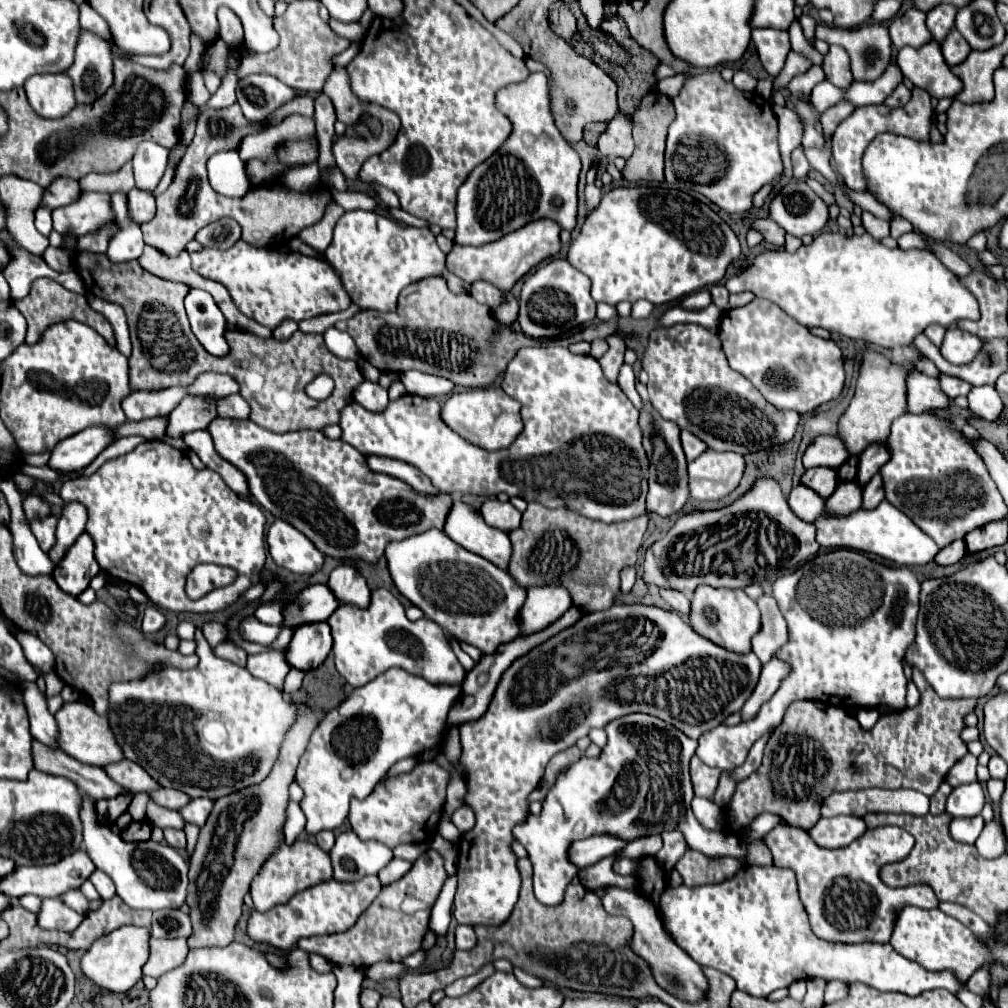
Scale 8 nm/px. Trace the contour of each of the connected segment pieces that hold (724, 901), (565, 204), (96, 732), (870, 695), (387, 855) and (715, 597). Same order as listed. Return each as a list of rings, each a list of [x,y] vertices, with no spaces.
[[[745,864],[731,880],[725,880],[721,884],[691,888],[685,884],[677,888],[667,886],[667,890],[659,898],[659,914],[675,944],[683,948],[697,964],[729,974],[741,992],[759,998],[767,998],[777,988],[789,988],[793,982],[813,976],[823,980],[841,980],[845,984],[863,982],[881,992],[901,992],[907,996],[917,996],[925,990],[935,988],[947,988],[951,992],[963,988],[959,986],[959,982],[955,982],[955,978],[951,978],[951,974],[931,974],[919,964],[903,958],[891,948],[891,944],[831,944],[815,938],[815,934],[811,934],[807,912],[797,892],[797,876],[789,868]]]
[[[543,72],[531,74],[525,82],[511,84],[497,92],[497,108],[511,118],[513,132],[509,140],[495,152],[497,156],[487,158],[479,164],[463,186],[457,192],[457,228],[455,228],[455,244],[481,246],[501,236],[523,228],[527,222],[535,222],[541,218],[549,218],[557,222],[563,230],[573,232],[577,226],[577,182],[581,172],[579,154],[565,142],[561,132],[557,130],[551,110],[549,110],[549,80]]]
[[[71,702],[71,704],[63,704],[63,708],[55,714],[57,726],[59,726],[59,738],[57,738],[57,746],[69,754],[71,758],[83,762],[83,764],[91,764],[91,766],[109,766],[113,762],[121,762],[123,754],[119,754],[119,746],[115,746],[115,740],[111,738],[111,730],[109,730],[109,722],[105,716],[99,716],[91,706],[83,704],[83,702]]]
[[[833,550],[805,562],[793,574],[777,578],[773,582],[773,596],[789,628],[789,640],[773,656],[785,662],[791,672],[781,680],[781,686],[771,696],[771,700],[763,704],[759,718],[741,722],[737,726],[721,724],[699,738],[697,756],[707,766],[721,770],[733,770],[741,766],[747,758],[747,750],[759,738],[759,734],[777,726],[783,720],[787,706],[795,700],[813,700],[839,708],[905,708],[907,680],[903,674],[903,656],[915,638],[915,622],[919,610],[919,582],[909,568],[883,566],[855,550]]]
[[[353,830],[341,832],[329,852],[333,878],[339,882],[357,882],[377,874],[393,860],[393,852],[375,840],[361,842]]]
[[[699,586],[691,598],[689,624],[697,634],[709,638],[729,652],[749,654],[751,638],[761,630],[761,612],[757,608],[757,602],[751,600],[743,590]]]

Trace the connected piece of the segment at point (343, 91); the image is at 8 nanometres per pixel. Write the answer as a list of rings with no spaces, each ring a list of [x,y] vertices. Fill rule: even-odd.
[[[337,66],[337,68],[329,74],[329,78],[327,78],[327,82],[325,82],[325,86],[323,86],[321,92],[331,98],[333,106],[335,106],[337,120],[341,120],[341,122],[351,122],[351,124],[353,124],[353,122],[357,122],[359,116],[365,112],[365,110],[363,110],[365,104],[361,104],[361,102],[351,94],[351,90],[349,90],[349,86],[347,86],[347,72],[345,72],[345,68],[341,68],[341,66]]]

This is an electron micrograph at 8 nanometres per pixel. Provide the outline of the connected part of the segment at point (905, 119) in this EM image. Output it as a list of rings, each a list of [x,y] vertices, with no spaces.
[[[913,88],[913,96],[907,106],[903,108],[887,108],[887,106],[857,106],[849,118],[845,118],[832,137],[832,165],[837,174],[843,178],[843,182],[853,190],[865,190],[865,180],[861,174],[861,156],[869,142],[881,134],[881,132],[895,132],[903,136],[911,136],[915,140],[927,140],[929,138],[929,124],[931,124],[931,96],[927,90]]]

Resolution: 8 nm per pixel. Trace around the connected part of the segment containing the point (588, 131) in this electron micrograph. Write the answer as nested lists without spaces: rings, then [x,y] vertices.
[[[587,124],[587,128],[583,128],[583,140],[589,146],[597,146],[597,138],[601,136],[601,132],[607,128],[607,124]]]

